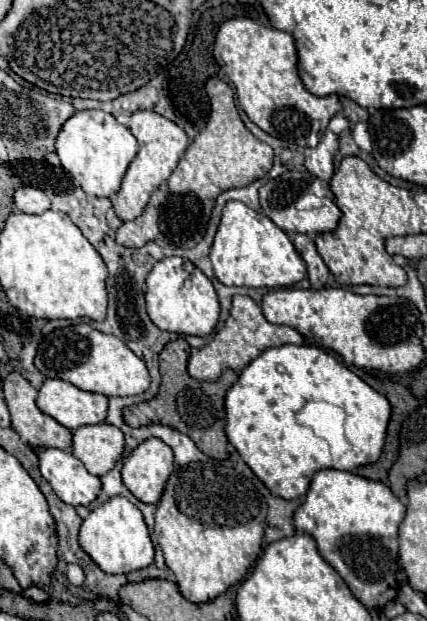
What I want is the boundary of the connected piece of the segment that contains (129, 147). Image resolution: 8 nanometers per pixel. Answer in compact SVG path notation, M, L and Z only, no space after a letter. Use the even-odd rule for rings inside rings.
M76 111L62 127L56 139L56 153L62 167L72 179L92 197L112 197L126 175L130 161L138 153L136 137L130 129L116 123L110 113L104 111Z

